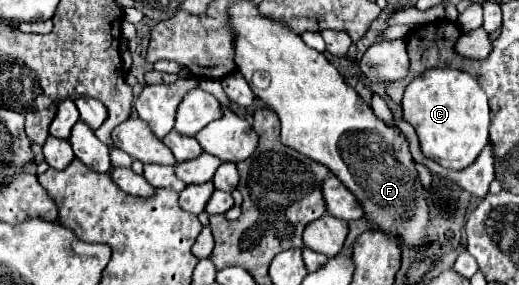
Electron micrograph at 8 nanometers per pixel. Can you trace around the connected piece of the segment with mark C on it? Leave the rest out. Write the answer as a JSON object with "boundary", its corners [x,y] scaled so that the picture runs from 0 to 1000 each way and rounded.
{"boundary":[[[834,239],[803,267],[776,337],[776,414],[800,449],[811,526],[854,589],[892,596],[942,498],[942,365],[923,288],[888,246]]]}

